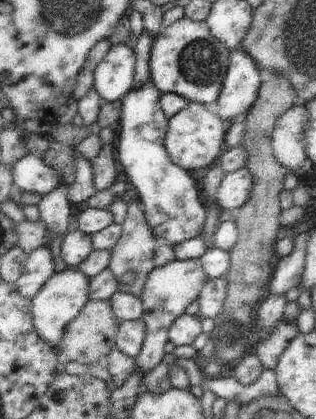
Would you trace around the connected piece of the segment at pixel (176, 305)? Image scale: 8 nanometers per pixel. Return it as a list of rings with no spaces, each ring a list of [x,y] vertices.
[[[200,259],[175,260],[166,266],[155,268],[147,278],[143,293],[141,294],[142,316],[146,328],[146,338],[141,353],[134,359],[136,366],[141,370],[143,382],[137,391],[138,396],[145,391],[145,378],[147,374],[162,362],[166,353],[164,347],[168,342],[168,331],[173,322],[180,318],[187,310],[187,307],[197,300],[203,286],[208,282]]]

